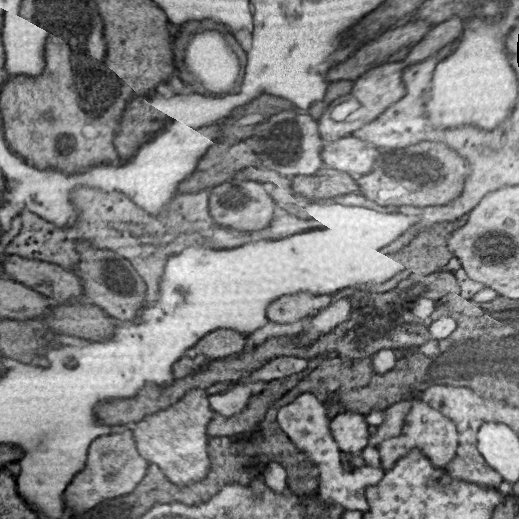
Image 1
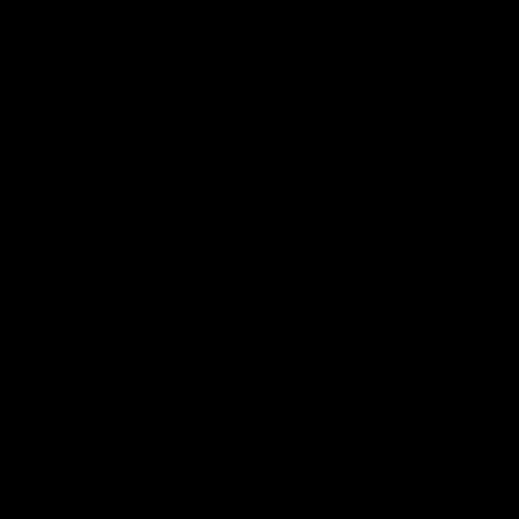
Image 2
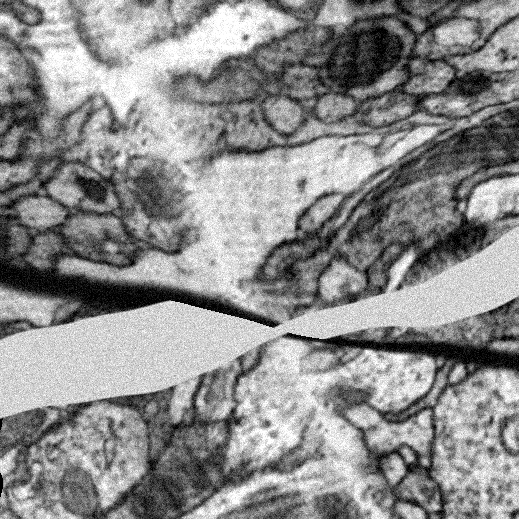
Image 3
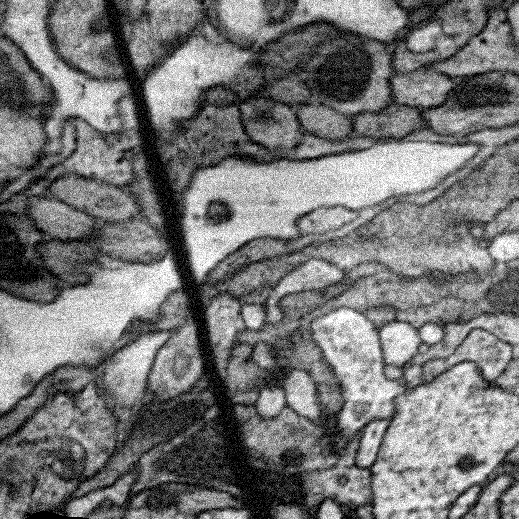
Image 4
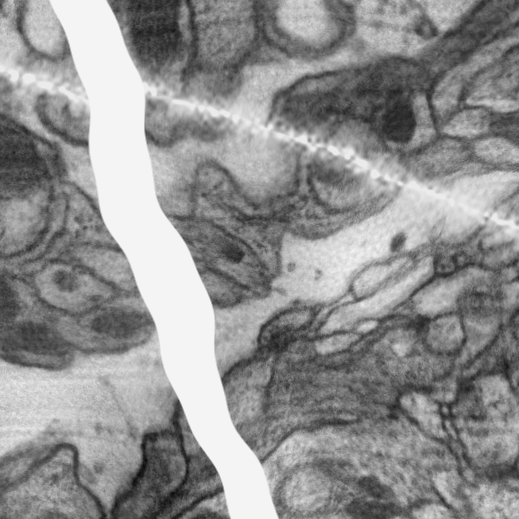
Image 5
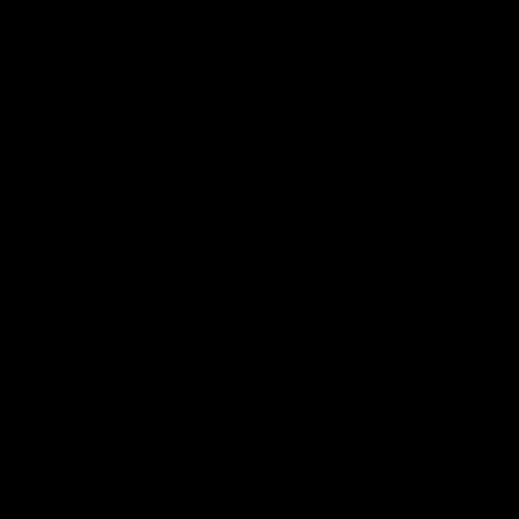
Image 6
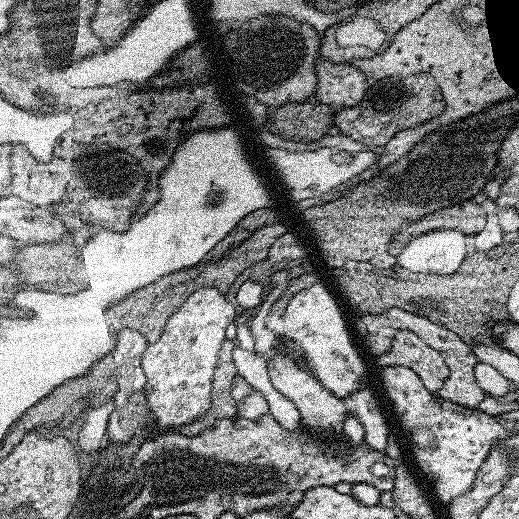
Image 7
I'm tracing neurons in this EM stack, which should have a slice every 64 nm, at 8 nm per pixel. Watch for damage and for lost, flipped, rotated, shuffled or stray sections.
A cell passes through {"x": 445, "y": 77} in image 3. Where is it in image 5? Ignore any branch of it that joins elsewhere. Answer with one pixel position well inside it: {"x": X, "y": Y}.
{"x": 469, "y": 124}

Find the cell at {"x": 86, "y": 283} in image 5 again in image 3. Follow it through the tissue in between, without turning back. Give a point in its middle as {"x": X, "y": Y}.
{"x": 37, "y": 212}

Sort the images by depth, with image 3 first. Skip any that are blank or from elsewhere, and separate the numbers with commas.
3, 7, 4, 1, 5

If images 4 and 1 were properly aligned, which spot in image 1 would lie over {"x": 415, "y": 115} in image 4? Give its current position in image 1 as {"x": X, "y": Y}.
{"x": 341, "y": 178}

